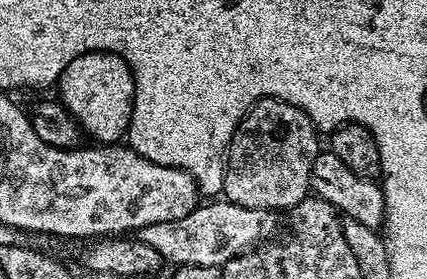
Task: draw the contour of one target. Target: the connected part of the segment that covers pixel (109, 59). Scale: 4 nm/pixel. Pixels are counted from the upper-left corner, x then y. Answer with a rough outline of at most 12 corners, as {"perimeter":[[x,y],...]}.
{"perimeter":[[87,53],[58,100],[101,145],[127,134],[134,75],[116,53]]}

